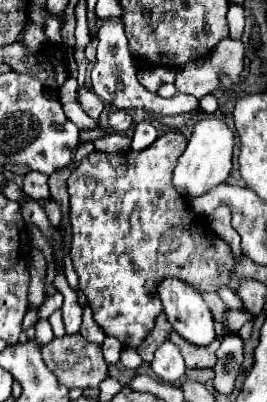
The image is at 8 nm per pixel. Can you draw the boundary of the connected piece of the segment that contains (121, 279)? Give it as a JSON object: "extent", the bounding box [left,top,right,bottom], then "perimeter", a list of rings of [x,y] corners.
{"extent":[67,131,234,347],"perimeter":[[[170,131],[142,151],[92,151],[80,161],[67,180],[70,222],[74,231],[70,255],[80,279],[80,291],[86,295],[94,321],[102,327],[102,331],[116,337],[126,347],[138,347],[152,331],[154,319],[162,311],[162,303],[156,295],[158,281],[176,277],[182,281],[192,281],[192,287],[198,287],[200,291],[216,291],[220,285],[228,285],[228,275],[234,265],[230,247],[210,231],[206,219],[196,217],[192,207],[172,185],[172,169],[184,149],[186,137],[180,131]]]}

